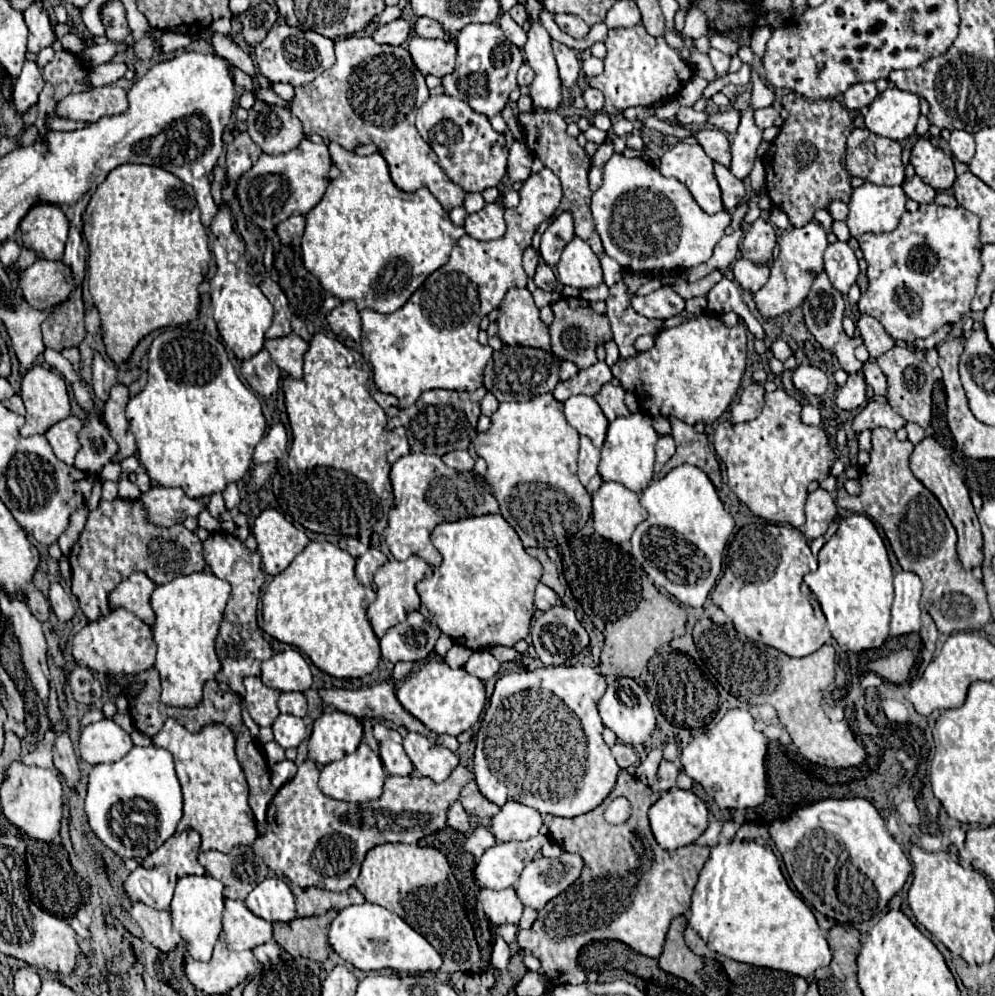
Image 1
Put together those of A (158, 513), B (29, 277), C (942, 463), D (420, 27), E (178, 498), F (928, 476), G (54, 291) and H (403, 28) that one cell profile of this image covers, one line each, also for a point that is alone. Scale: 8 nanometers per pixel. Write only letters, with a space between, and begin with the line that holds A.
A E
B G
C F
D
H

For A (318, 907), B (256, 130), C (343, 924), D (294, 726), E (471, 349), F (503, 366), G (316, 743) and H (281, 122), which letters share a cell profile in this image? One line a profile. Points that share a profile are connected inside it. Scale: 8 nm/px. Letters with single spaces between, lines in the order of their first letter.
A
B H
C
D
E
F
G

